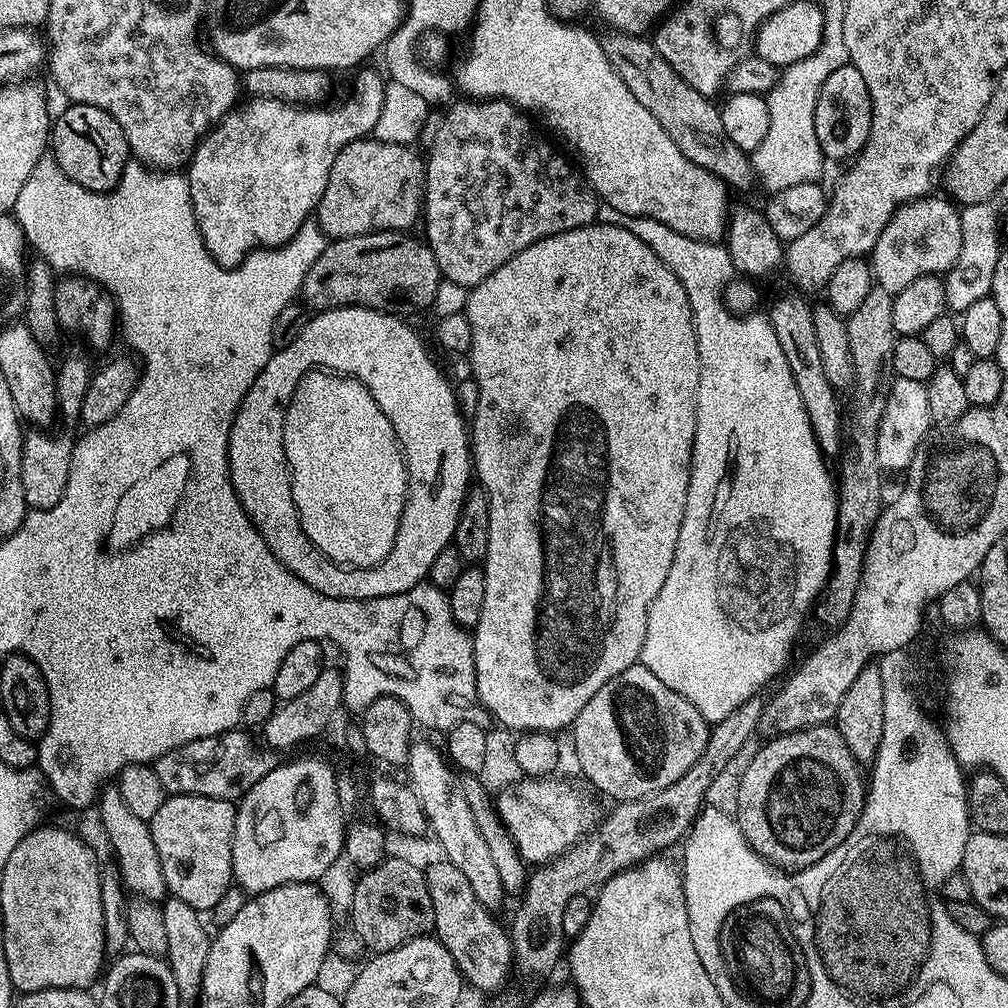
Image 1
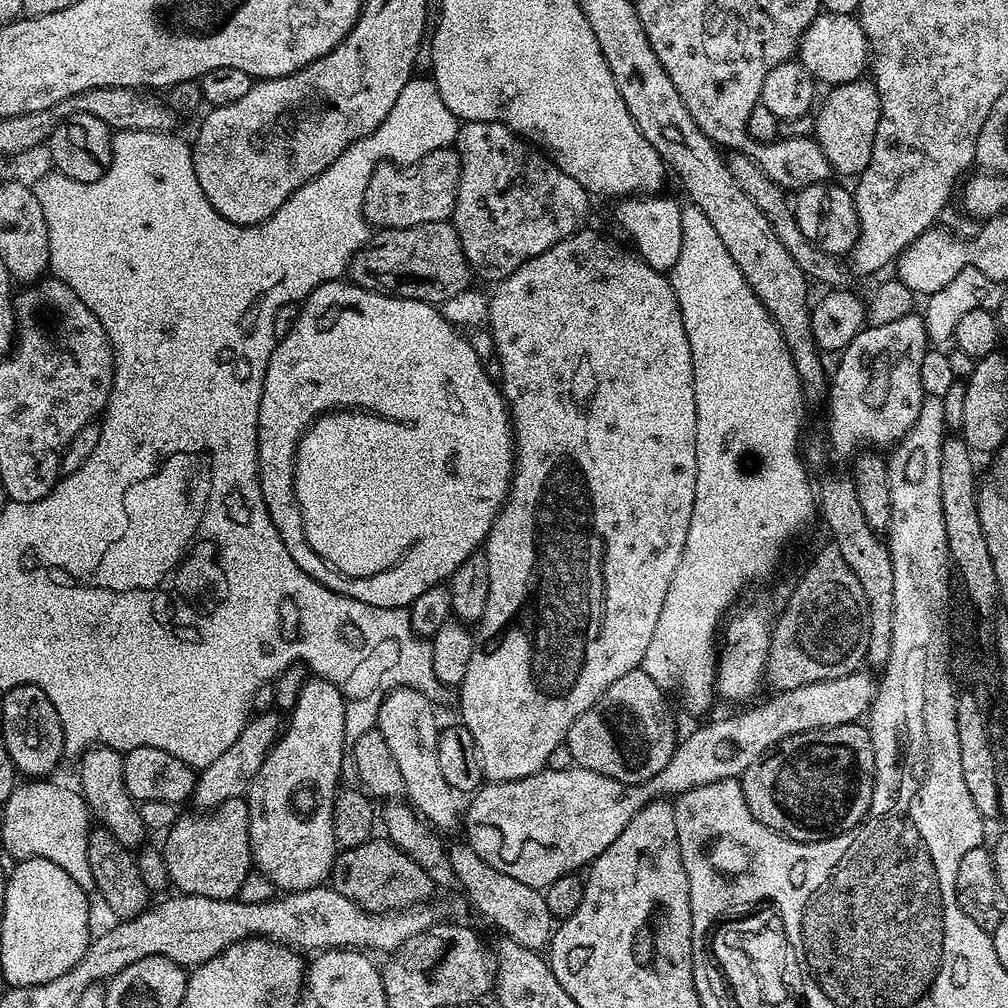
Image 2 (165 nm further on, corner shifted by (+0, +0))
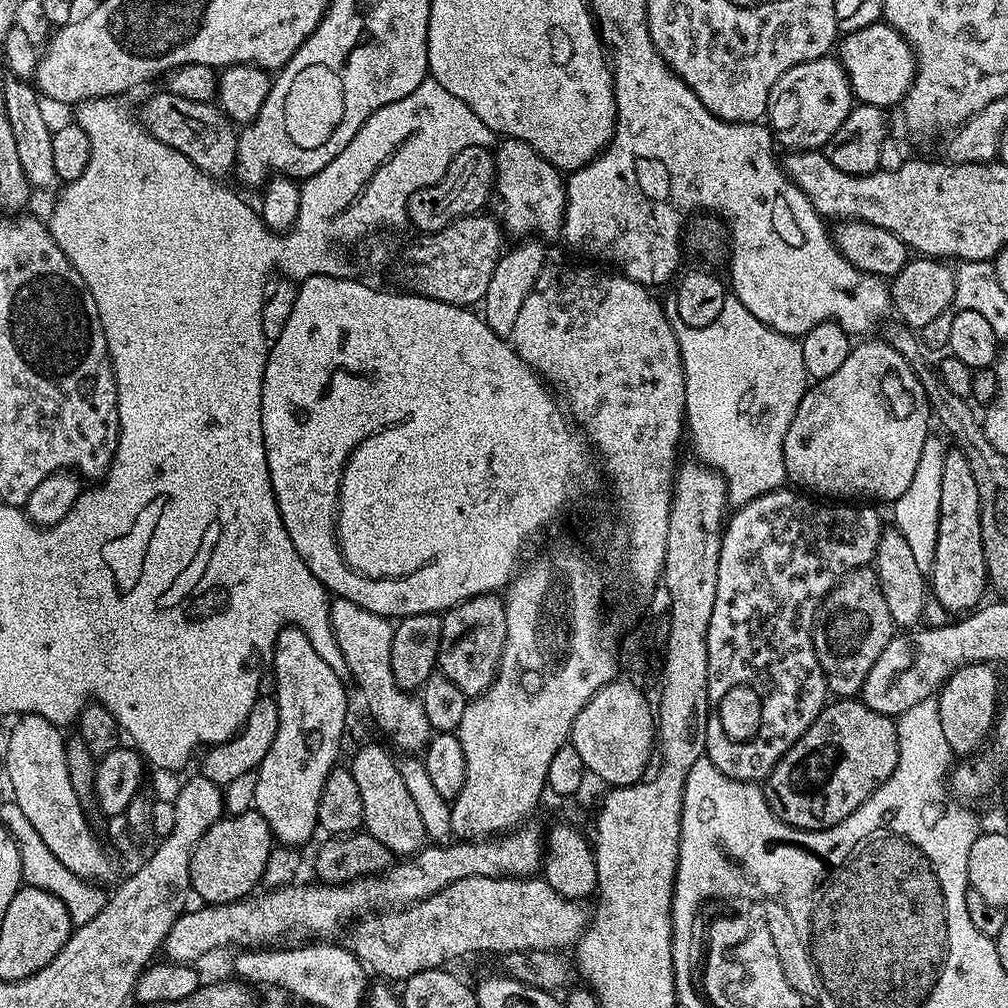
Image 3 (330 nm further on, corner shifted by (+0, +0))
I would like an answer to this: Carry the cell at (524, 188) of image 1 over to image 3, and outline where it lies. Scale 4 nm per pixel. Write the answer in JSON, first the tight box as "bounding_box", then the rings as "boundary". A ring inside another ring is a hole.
{"bounding_box":[494,139,568,238],"boundary":[[[501,139],[495,145],[496,182],[494,185],[495,219],[509,237],[532,238],[552,236],[564,226],[568,190],[565,177],[534,146],[521,140]]]}

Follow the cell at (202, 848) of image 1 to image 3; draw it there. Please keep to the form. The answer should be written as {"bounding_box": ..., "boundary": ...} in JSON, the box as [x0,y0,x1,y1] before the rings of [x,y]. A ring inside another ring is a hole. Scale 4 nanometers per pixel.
{"bounding_box":[190,810,273,904],"boundary":[[[248,810],[237,816],[225,815],[202,834],[190,858],[192,892],[200,895],[204,904],[229,904],[253,895],[263,881],[266,858],[270,858],[273,847],[270,826],[257,812]]]}

